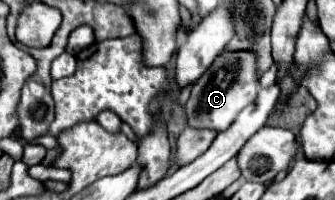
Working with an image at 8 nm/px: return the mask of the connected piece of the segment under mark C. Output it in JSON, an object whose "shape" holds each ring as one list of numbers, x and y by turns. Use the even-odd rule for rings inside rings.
{"shape":[[222,51,208,67,208,71,192,87,190,99,186,103,188,125,224,131,230,127,230,123,244,107,254,103,258,91,258,57,254,55,254,51]]}

